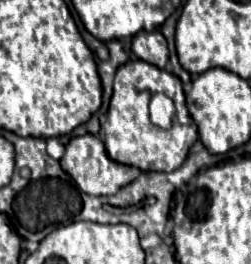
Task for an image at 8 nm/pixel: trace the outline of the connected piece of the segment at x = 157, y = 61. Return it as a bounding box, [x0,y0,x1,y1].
[131,30,169,68]

